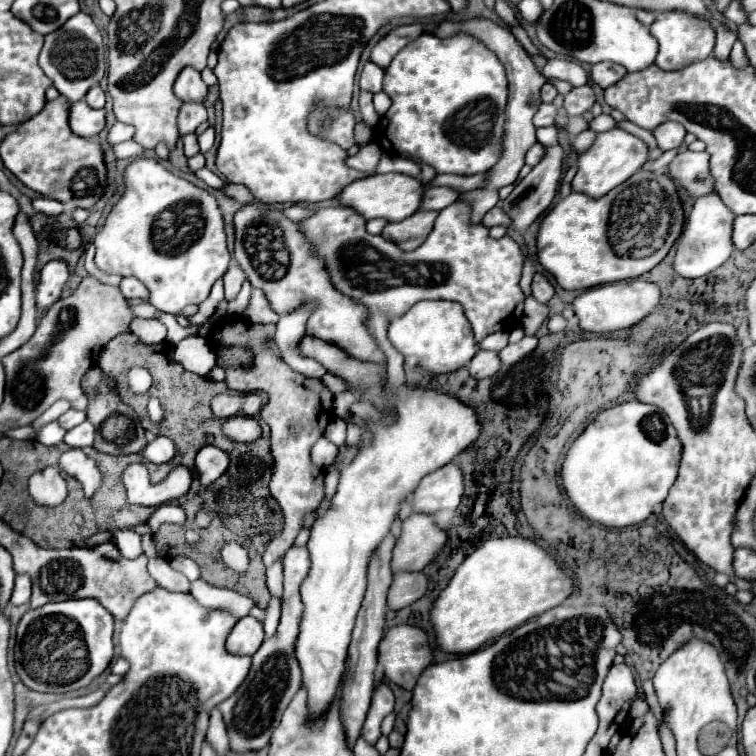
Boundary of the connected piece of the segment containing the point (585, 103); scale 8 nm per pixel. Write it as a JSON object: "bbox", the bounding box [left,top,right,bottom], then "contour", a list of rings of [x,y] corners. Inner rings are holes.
{"bbox":[564,86,596,116],"contour":[[[580,86],[580,88],[572,88],[566,96],[564,96],[564,108],[568,116],[578,116],[584,114],[592,108],[592,104],[596,102],[594,90],[592,86]]]}

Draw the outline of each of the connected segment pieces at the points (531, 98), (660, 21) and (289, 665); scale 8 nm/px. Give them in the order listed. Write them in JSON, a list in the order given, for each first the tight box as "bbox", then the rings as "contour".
[{"bbox":[434,18,546,222],"contour":[[[470,18],[470,20],[462,20],[462,22],[444,20],[434,30],[434,34],[438,38],[448,38],[456,32],[468,32],[468,34],[480,38],[490,50],[494,50],[494,54],[502,60],[502,64],[506,68],[506,76],[508,76],[508,84],[510,84],[510,96],[508,96],[508,106],[506,106],[506,124],[504,124],[506,132],[504,132],[502,160],[498,160],[498,164],[488,172],[488,186],[482,188],[482,190],[472,192],[472,222],[478,222],[500,200],[498,198],[498,188],[516,182],[518,172],[524,166],[524,154],[528,152],[528,148],[532,148],[536,144],[536,126],[534,126],[532,118],[538,112],[540,86],[546,82],[546,78],[536,70],[532,58],[526,54],[526,50],[518,44],[518,40],[512,36],[512,32],[506,26],[500,26],[500,24],[496,24],[492,20],[486,20],[486,18]]]},{"bbox":[650,10,716,70],"contour":[[[668,10],[668,12],[656,14],[654,24],[650,26],[650,34],[658,42],[658,56],[656,56],[654,64],[660,66],[662,70],[682,70],[682,68],[694,64],[696,60],[704,60],[706,56],[712,54],[716,30],[714,30],[714,24],[706,18],[692,16],[682,10]]]},{"bbox":[218,546,310,752],"contour":[[[292,546],[284,554],[284,594],[282,594],[282,618],[278,632],[272,638],[266,638],[258,652],[252,656],[252,668],[244,684],[224,700],[218,710],[224,716],[230,734],[230,748],[236,752],[260,750],[270,742],[274,728],[278,728],[282,712],[302,686],[302,670],[294,654],[294,644],[300,632],[300,620],[304,604],[300,600],[300,584],[310,572],[310,554],[306,546]]]}]

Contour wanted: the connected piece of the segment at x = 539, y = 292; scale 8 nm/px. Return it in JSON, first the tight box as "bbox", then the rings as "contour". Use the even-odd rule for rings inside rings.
{"bbox":[532,272,554,304],"contour":[[[536,272],[534,274],[534,280],[532,280],[532,294],[538,302],[546,304],[552,296],[554,296],[554,286],[550,284],[550,280],[542,274],[542,272]]]}

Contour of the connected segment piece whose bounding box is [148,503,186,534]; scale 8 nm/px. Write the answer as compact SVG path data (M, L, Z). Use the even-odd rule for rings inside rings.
M165 503L162 506L158 506L156 512L152 514L152 518L148 520L152 534L156 534L158 528L164 523L177 523L177 525L182 526L185 522L186 515L184 510L173 503Z

